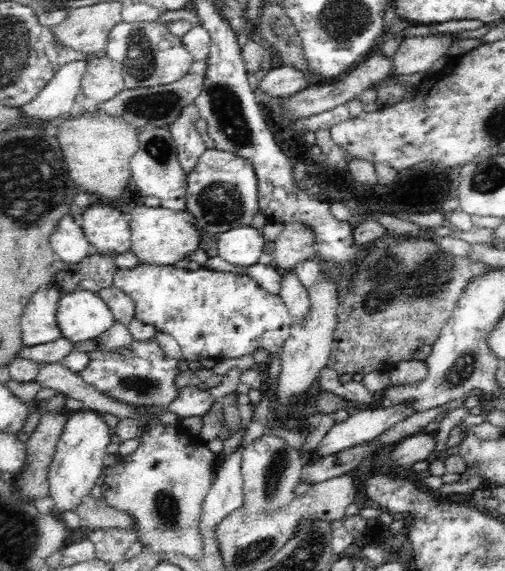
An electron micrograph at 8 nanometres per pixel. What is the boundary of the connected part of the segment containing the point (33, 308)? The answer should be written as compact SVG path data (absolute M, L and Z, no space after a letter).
M55 285L35 291L21 317L25 346L36 347L61 338L56 313L62 294L63 291Z

